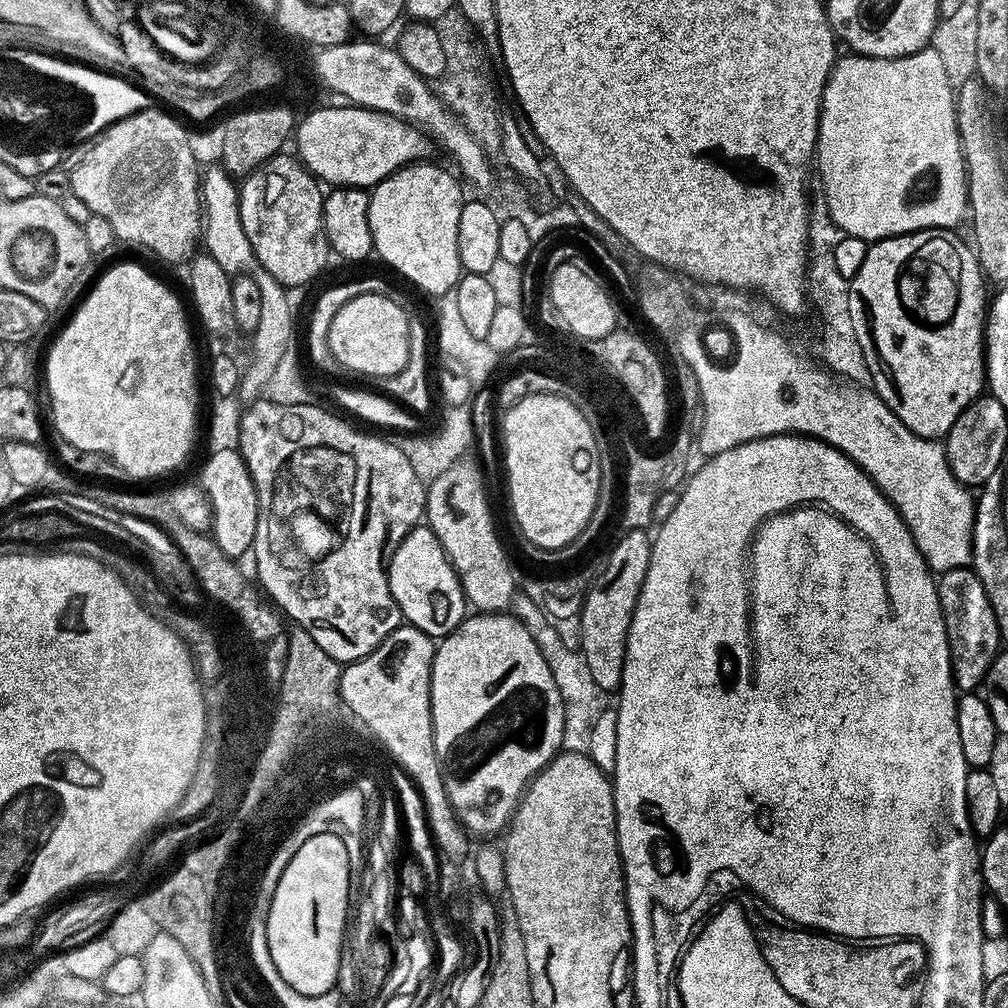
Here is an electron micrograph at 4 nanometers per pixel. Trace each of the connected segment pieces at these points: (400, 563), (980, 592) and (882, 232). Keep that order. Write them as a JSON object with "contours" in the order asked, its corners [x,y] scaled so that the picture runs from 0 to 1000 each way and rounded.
{"contours":[[[[418,522],[409,527],[401,536],[399,542],[388,551],[386,557],[386,575],[388,589],[397,602],[400,614],[411,623],[415,623],[432,635],[438,635],[446,628],[452,627],[464,613],[466,600],[461,593],[460,583],[457,580],[453,567],[445,558],[441,544],[435,537],[429,524]]],[[[963,563],[936,568],[932,572],[929,584],[941,633],[944,675],[953,688],[967,688],[977,682],[982,661],[994,648],[990,613],[986,613],[986,601],[982,601],[982,593],[978,593],[978,581],[974,581],[974,573],[970,573],[970,569]]],[[[925,46],[917,51],[891,58],[890,60],[868,60],[862,56],[841,54],[841,57],[830,59],[829,67],[823,73],[819,93],[815,101],[813,114],[813,132],[810,142],[809,162],[813,163],[813,179],[817,182],[817,198],[821,201],[820,217],[830,222],[838,234],[855,236],[861,243],[870,242],[873,238],[882,238],[892,234],[902,234],[908,230],[922,228],[948,228],[951,222],[961,217],[960,201],[960,166],[957,163],[955,145],[952,139],[951,123],[948,120],[949,92],[942,76],[939,75],[935,57]]]]}

